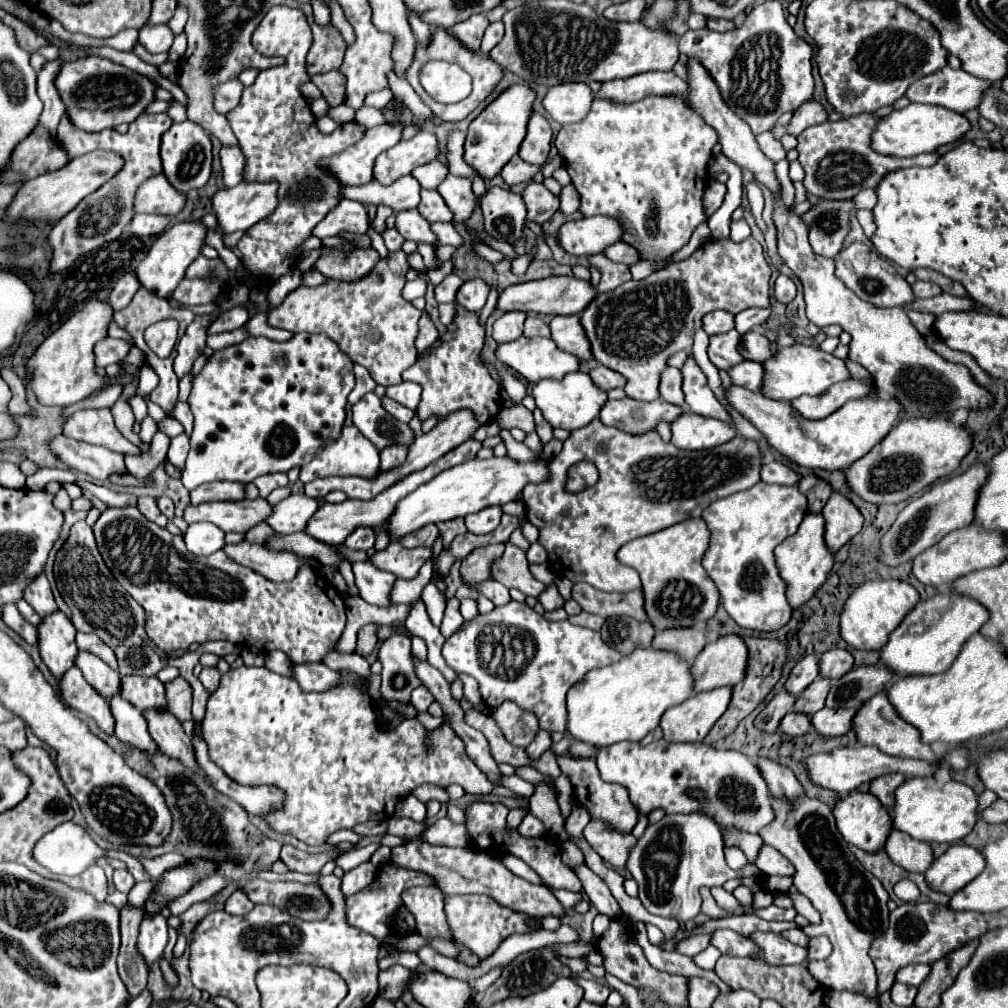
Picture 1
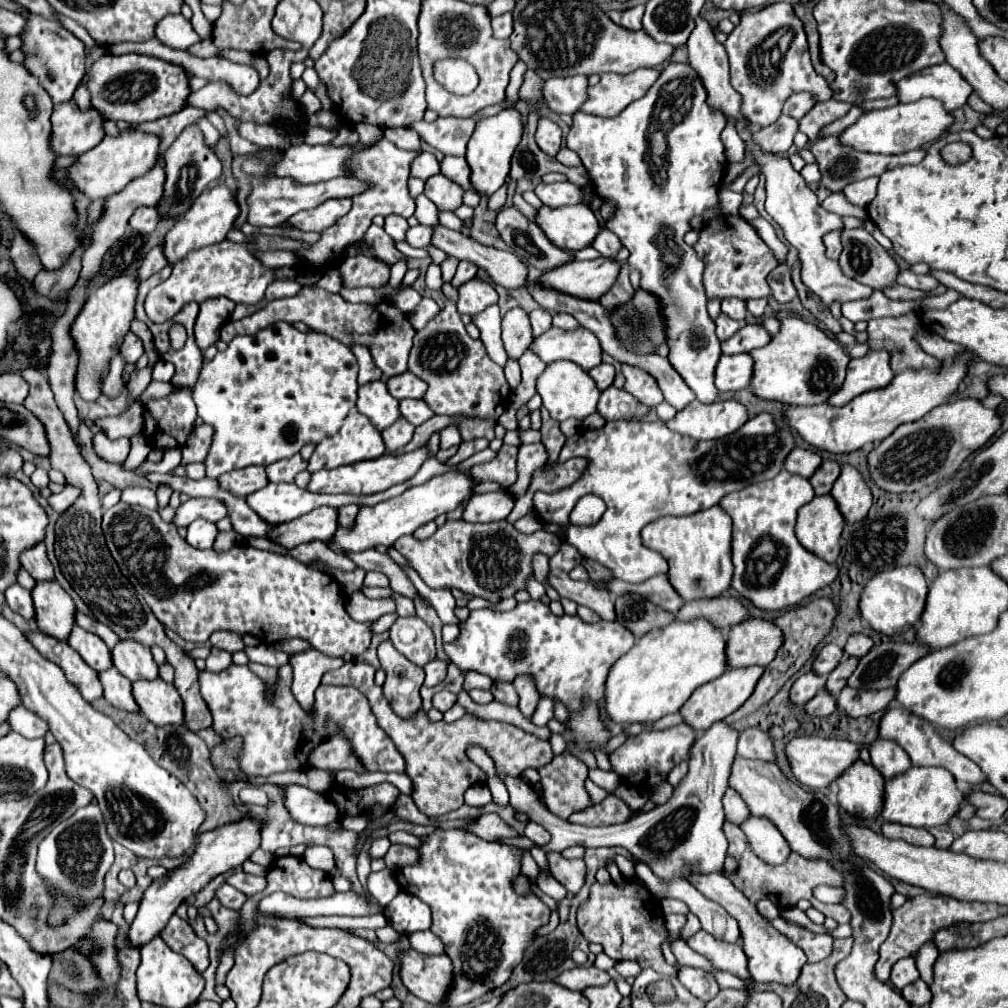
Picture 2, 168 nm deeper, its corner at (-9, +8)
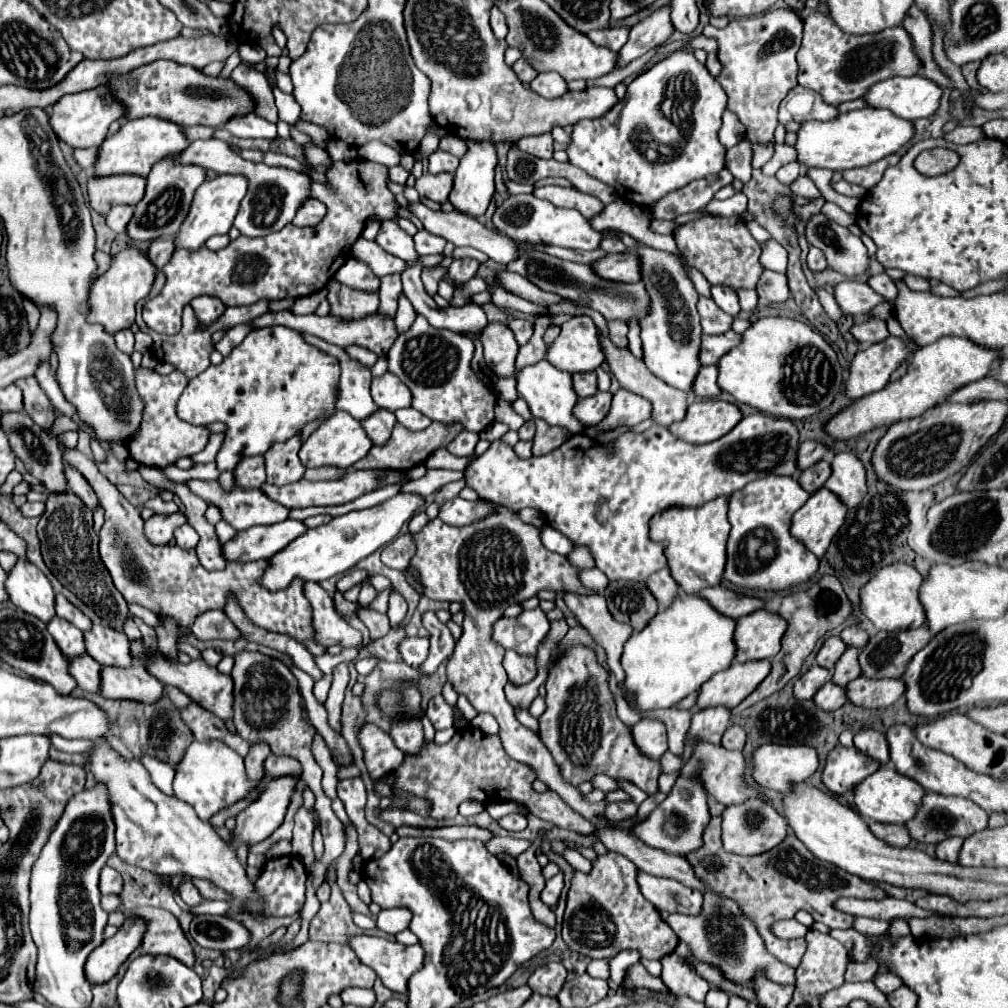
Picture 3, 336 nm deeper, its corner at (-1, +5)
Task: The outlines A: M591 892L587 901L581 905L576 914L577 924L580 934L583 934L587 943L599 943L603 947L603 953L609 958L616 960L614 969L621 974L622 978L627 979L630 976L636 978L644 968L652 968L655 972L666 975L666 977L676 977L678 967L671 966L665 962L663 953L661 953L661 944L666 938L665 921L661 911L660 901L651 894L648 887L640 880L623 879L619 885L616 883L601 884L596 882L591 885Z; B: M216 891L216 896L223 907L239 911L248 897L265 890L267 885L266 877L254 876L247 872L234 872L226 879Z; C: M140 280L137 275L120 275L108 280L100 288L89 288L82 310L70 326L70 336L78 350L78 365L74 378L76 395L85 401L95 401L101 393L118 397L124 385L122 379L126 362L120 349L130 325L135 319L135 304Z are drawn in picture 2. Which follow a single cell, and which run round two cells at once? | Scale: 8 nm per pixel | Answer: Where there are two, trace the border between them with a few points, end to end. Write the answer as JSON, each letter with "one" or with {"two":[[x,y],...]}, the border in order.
{"A":{"two":[[616,961],[620,959],[634,960],[642,968]]},"B":{"two":[[226,883],[229,883],[247,897]]},"C":{"two":[[119,353],[107,363],[107,372],[100,380],[102,382],[102,392]]}}

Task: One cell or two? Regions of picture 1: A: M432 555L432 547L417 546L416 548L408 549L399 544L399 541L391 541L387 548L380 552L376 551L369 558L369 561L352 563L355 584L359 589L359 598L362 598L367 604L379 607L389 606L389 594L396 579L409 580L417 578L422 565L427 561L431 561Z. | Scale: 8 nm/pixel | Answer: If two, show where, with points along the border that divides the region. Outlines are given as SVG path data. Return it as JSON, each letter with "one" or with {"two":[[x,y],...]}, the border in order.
{"A":{"two":[[369,561],[380,569],[391,572],[397,578]]}}

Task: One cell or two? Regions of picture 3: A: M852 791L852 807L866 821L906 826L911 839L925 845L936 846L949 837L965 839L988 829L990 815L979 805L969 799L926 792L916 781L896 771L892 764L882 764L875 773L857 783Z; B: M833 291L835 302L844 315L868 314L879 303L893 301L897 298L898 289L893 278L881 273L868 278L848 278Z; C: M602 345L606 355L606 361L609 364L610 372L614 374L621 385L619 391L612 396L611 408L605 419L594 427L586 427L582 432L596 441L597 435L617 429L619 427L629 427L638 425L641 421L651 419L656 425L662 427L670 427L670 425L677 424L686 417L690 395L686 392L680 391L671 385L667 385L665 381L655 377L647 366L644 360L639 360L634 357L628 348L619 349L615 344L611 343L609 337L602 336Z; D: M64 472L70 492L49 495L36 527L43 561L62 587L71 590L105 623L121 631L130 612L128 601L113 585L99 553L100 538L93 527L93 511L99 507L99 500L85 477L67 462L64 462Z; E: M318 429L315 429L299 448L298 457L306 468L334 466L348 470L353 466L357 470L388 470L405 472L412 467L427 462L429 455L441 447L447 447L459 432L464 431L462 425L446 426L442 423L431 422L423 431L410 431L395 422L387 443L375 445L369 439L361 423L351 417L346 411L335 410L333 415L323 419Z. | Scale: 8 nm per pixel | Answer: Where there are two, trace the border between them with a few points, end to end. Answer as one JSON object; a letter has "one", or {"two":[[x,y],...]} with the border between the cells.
{"A":{"two":[[925,791],[922,794],[918,809],[906,825]]},"B":{"two":[[865,279],[864,281],[884,300]]},"C":{"two":[[620,388],[625,388],[642,396],[651,405],[650,416]]},"D":{"two":[[70,492],[73,492],[92,512]]},"E":{"two":[[373,444],[366,454],[353,465]]}}

